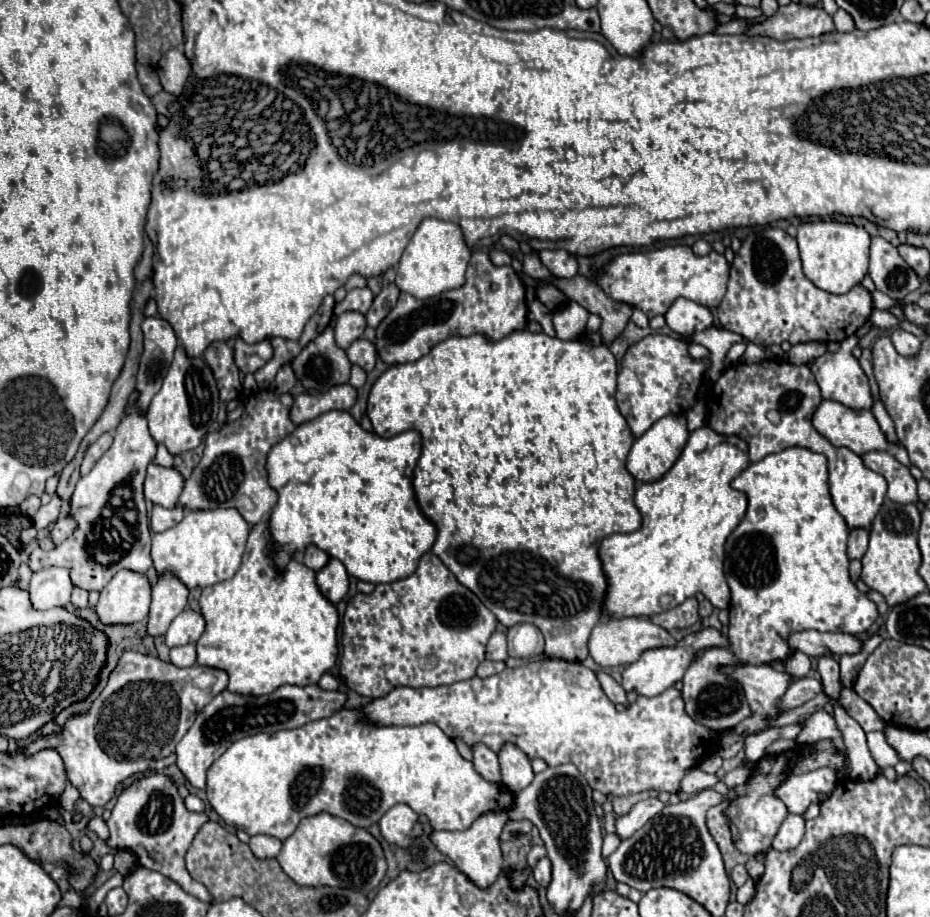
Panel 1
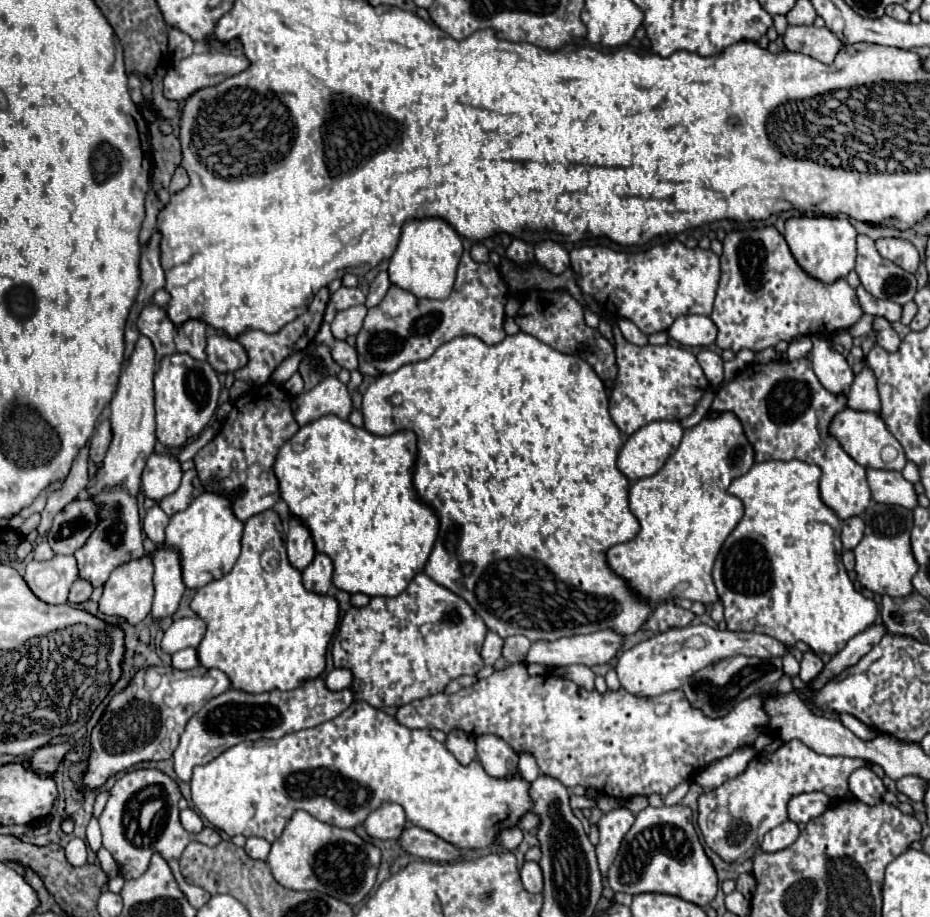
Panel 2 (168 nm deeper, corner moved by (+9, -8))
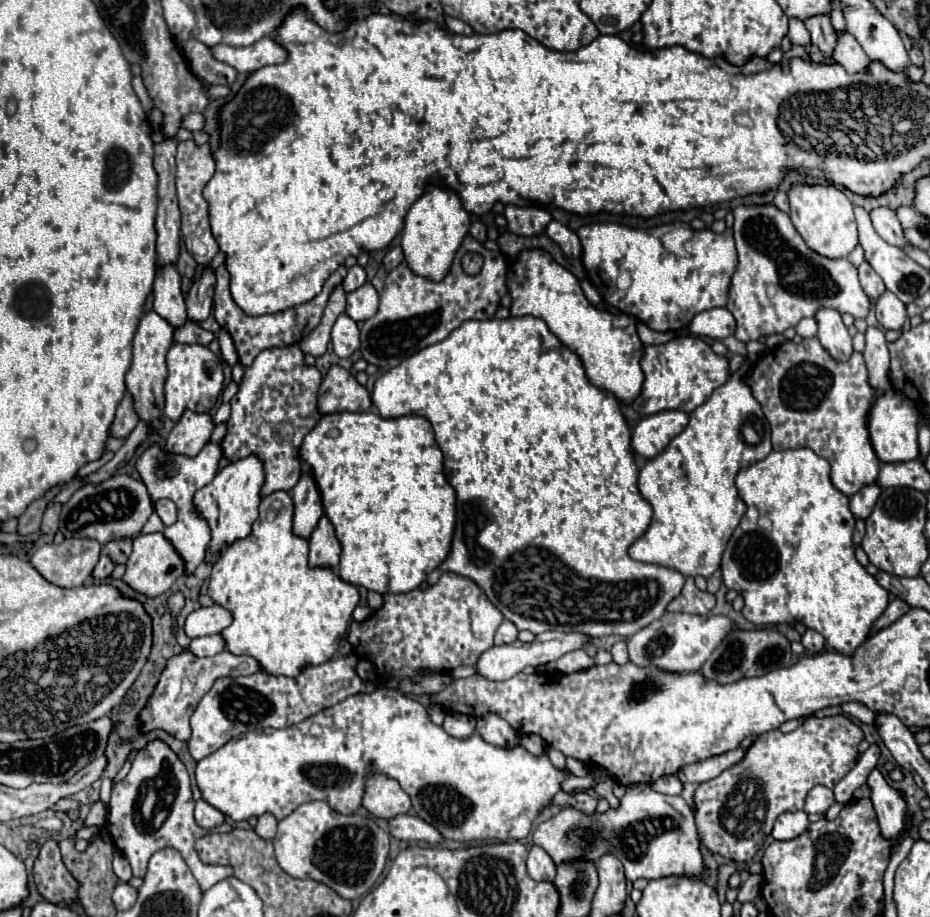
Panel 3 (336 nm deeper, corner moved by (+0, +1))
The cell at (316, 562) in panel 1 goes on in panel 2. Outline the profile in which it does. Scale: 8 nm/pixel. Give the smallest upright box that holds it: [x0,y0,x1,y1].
[287,516,315,570]

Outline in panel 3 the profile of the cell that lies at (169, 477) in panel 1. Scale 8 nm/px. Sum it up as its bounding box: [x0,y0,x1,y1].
[164,411,214,457]

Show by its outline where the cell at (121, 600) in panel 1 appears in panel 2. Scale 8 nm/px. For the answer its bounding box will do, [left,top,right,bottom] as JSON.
[99,554,153,624]

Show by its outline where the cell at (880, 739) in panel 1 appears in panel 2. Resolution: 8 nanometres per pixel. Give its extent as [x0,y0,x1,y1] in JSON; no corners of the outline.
[697,740,865,862]

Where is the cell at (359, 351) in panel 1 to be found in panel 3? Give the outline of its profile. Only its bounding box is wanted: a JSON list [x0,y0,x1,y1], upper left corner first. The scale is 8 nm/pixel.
[332,315,360,357]

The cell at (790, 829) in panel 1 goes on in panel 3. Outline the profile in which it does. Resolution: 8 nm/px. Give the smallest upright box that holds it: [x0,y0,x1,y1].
[772,811,810,841]

